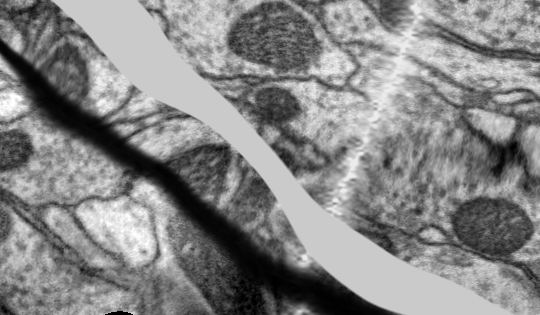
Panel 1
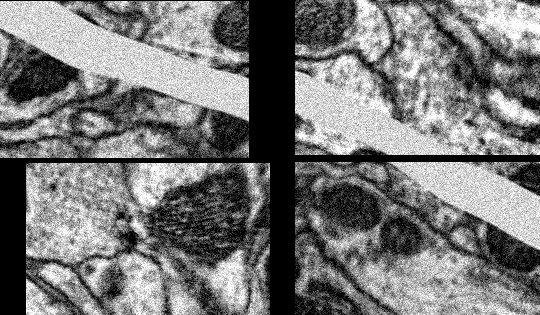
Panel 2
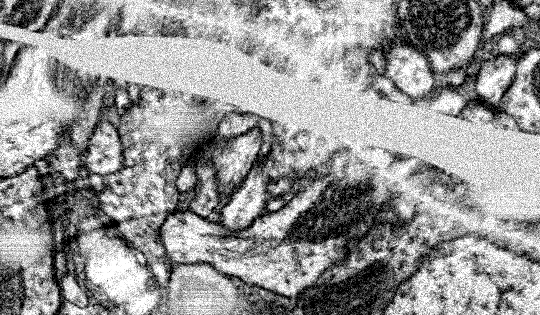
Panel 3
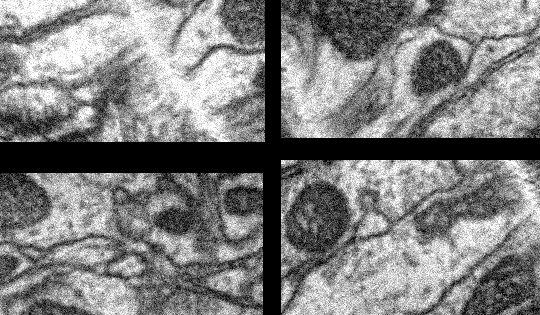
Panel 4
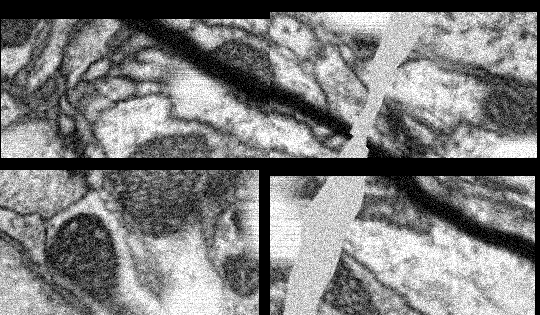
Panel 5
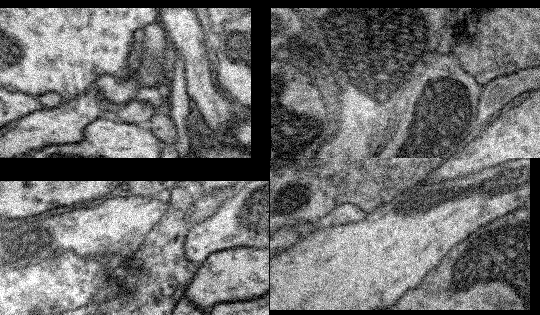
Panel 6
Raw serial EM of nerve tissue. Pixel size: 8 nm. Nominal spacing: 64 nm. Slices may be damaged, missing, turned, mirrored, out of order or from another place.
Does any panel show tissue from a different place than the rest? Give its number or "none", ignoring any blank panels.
3

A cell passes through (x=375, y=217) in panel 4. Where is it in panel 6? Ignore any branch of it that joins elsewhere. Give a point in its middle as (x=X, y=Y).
(x=344, y=212)

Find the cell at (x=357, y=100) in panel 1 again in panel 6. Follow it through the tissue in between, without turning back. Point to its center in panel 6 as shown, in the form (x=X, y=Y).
(x=240, y=272)

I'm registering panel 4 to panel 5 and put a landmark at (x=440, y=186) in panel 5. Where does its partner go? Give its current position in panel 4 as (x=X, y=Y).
(x=101, y=131)

